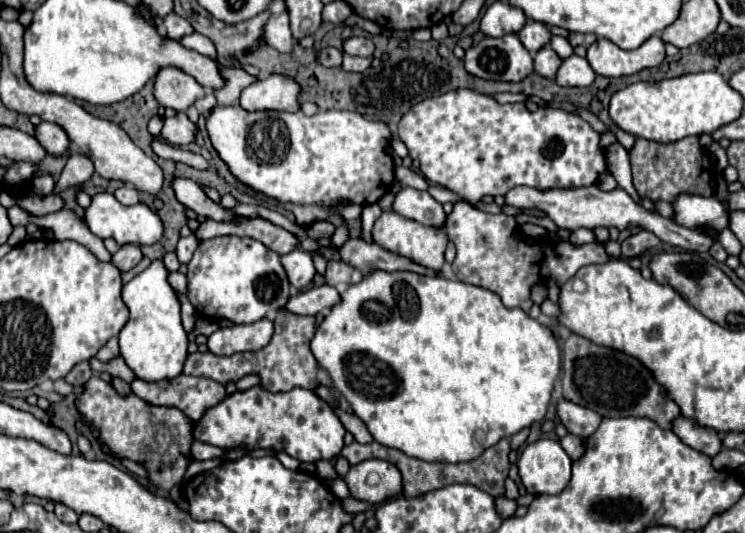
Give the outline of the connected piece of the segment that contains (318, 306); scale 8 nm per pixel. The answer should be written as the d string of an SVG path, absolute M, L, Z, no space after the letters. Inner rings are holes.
M322 284L316 288L310 288L306 292L300 292L288 300L284 306L288 312L300 314L300 316L316 316L322 310L332 308L336 302L340 302L340 294L334 286Z

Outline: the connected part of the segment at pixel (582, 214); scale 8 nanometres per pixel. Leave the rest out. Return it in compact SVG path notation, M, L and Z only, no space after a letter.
M596 184L588 186L588 188L576 188L576 190L534 190L528 186L514 186L512 190L508 190L508 194L504 196L508 206L516 206L516 208L538 208L544 210L558 228L564 230L576 230L576 228L618 228L622 230L632 230L632 228L640 228L640 230L648 230L652 234L656 234L662 242L670 244L670 246L678 246L682 250L692 250L692 252L708 252L710 246L716 242L716 238L698 232L698 230L688 230L684 226L678 226L674 222L670 222L668 218L662 218L646 208L642 208L640 204L636 204L622 188L604 192L600 190Z

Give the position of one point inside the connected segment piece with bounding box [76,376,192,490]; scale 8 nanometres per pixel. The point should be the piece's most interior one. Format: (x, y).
(159, 438)

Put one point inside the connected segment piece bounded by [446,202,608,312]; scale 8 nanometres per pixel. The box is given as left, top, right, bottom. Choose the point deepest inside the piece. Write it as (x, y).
(490, 253)

